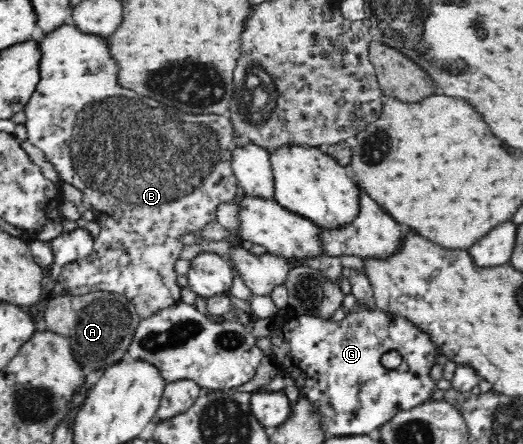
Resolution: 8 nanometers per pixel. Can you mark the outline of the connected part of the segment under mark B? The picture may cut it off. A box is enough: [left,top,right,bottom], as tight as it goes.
[25,23,244,319]

